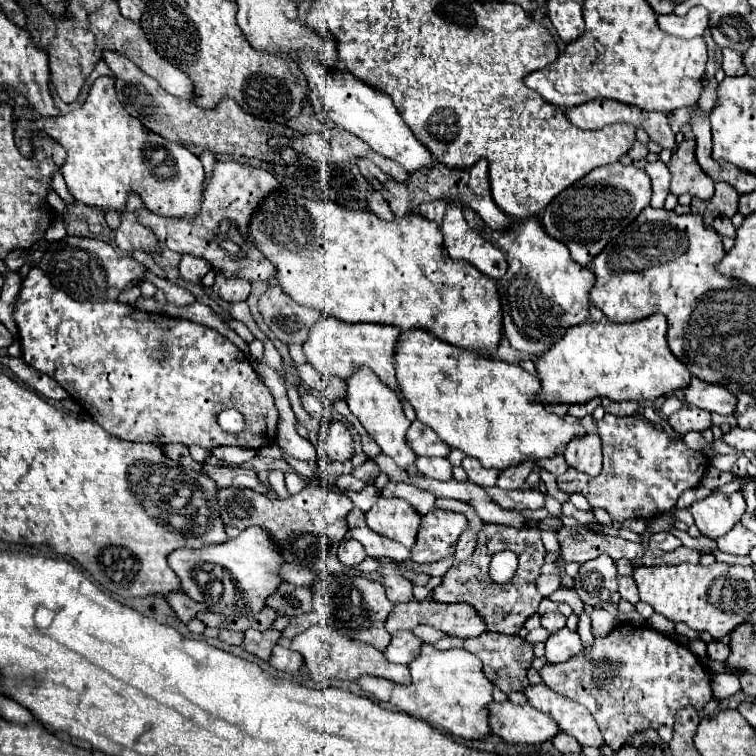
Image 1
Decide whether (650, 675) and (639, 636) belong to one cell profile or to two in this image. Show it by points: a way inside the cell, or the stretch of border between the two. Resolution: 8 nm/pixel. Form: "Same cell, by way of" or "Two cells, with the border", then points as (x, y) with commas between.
Same cell, by way of (639, 655)

